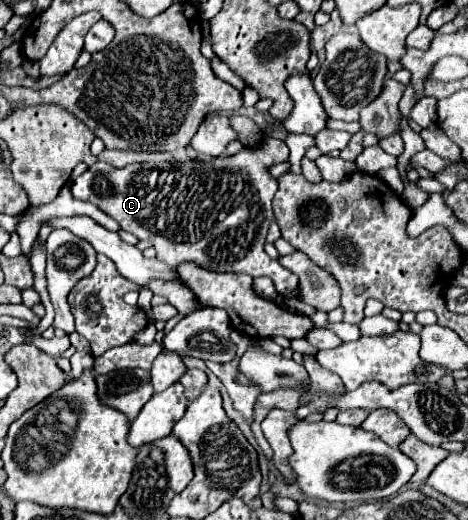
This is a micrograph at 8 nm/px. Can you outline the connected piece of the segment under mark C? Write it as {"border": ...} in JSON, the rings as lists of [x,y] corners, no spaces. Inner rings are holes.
{"border":[[[265,135],[261,141],[243,147],[235,155],[219,155],[211,159],[193,159],[193,161],[171,161],[167,163],[165,169],[145,167],[139,163],[117,169],[109,163],[97,161],[73,181],[71,193],[79,201],[89,201],[97,205],[101,211],[111,215],[121,229],[133,233],[137,239],[149,241],[157,251],[157,259],[167,263],[171,271],[177,271],[181,263],[191,261],[215,273],[245,273],[251,277],[265,275],[273,279],[281,295],[295,297],[297,277],[289,269],[285,269],[279,261],[273,261],[263,249],[267,229],[273,221],[271,201],[277,191],[277,181],[269,173],[269,167],[287,161],[287,157],[289,157],[287,145],[281,139]]]}

